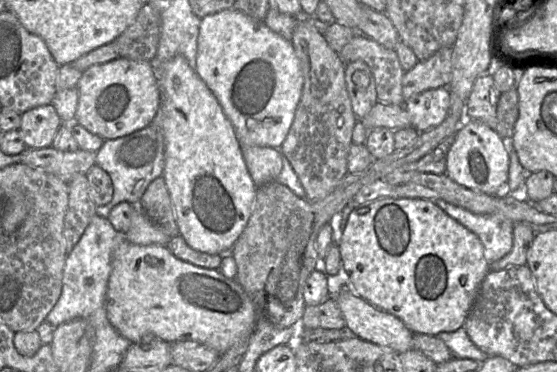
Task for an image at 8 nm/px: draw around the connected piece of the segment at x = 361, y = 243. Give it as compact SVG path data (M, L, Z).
M383 198L355 207L348 217L338 244L342 266L350 278L355 293L373 306L399 318L414 334L437 336L463 327L476 299L479 287L492 269L484 257L479 237L443 211L434 201L421 198Z

